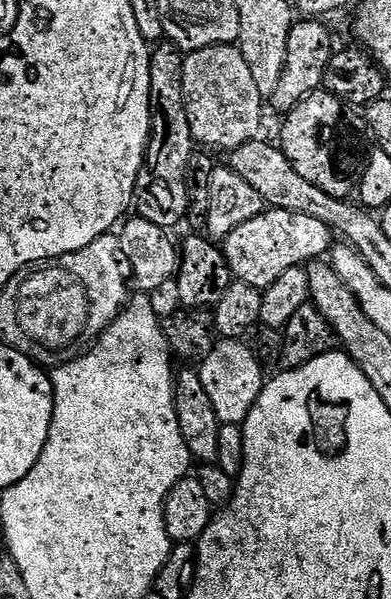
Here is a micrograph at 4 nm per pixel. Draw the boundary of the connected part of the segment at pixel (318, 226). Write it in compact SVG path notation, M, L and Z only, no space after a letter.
M267 207L261 215L257 215L257 219L241 223L237 231L222 238L221 248L234 280L265 290L277 283L285 271L326 258L333 248L331 237L333 238L333 230L321 219L313 219L313 215Z

